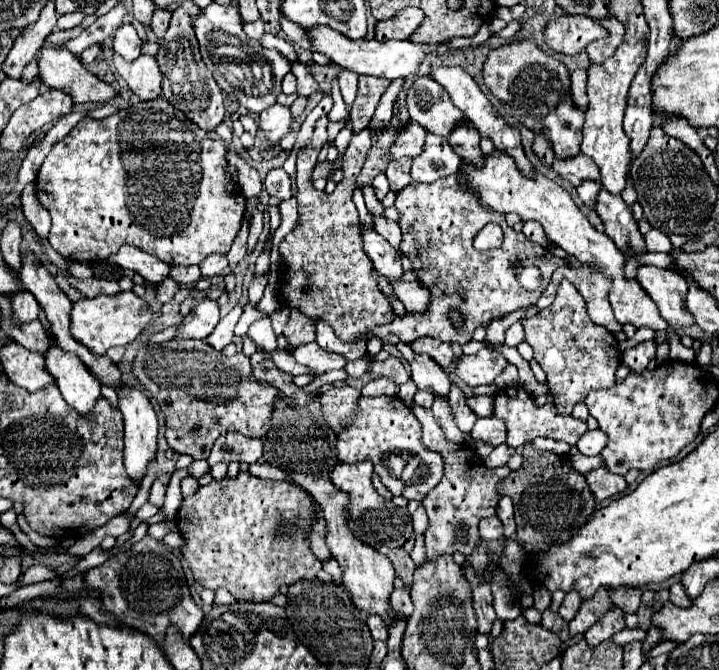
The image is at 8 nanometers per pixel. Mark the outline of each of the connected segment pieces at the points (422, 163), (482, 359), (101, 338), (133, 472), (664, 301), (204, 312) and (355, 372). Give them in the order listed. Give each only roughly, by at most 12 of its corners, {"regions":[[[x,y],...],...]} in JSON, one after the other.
{"regions":[[[428,132],[412,160],[412,182],[456,174],[460,156],[444,136]],[[482,348],[458,360],[458,376],[468,386],[494,384],[506,358]],[[134,292],[80,298],[72,336],[94,354],[126,346],[152,322]],[[120,390],[124,466],[136,486],[156,460],[156,412],[142,392]],[[638,266],[636,282],[672,326],[692,326],[688,280],[674,270]],[[202,298],[182,320],[176,338],[206,338],[220,320],[220,304]],[[366,354],[360,360],[348,362],[348,376],[360,378],[372,366],[372,354]]]}

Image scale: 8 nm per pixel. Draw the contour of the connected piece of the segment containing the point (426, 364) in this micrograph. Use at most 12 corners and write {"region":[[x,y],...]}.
{"region":[[408,344],[398,350],[412,366],[418,388],[432,388],[446,396],[448,374],[424,354],[412,352]]}

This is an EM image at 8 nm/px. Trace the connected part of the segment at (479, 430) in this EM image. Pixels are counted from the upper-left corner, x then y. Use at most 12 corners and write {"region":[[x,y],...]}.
{"region":[[478,418],[472,438],[500,446],[506,424],[498,418]]}

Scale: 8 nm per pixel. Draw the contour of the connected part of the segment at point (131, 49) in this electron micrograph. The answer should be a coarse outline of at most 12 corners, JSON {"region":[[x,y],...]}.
{"region":[[132,24],[114,34],[114,52],[132,62],[142,40]]}

